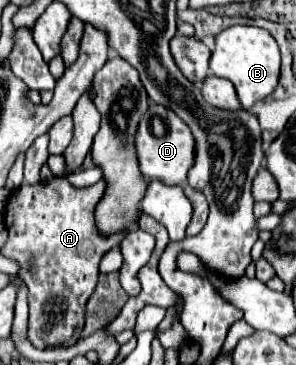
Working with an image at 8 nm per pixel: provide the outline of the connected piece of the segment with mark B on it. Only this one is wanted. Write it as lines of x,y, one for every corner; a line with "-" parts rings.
234,25
224,29
216,37
216,47
210,57
210,73
216,77
226,77
234,83
238,99
244,111
252,111
258,101
268,99
278,85
280,77
280,51
274,37
260,27
252,25

